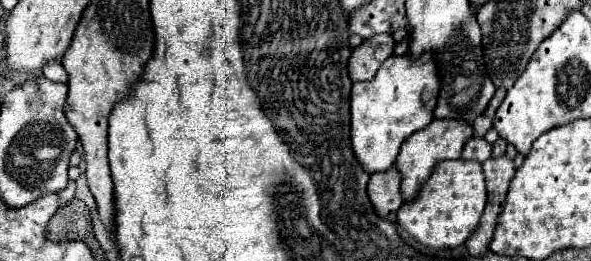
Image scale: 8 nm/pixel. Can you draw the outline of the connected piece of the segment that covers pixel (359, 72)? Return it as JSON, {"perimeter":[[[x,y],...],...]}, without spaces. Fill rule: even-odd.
{"perimeter":[[[380,33],[364,39],[352,49],[348,61],[348,75],[352,81],[368,81],[376,75],[378,67],[392,55],[394,39],[390,33]]]}

